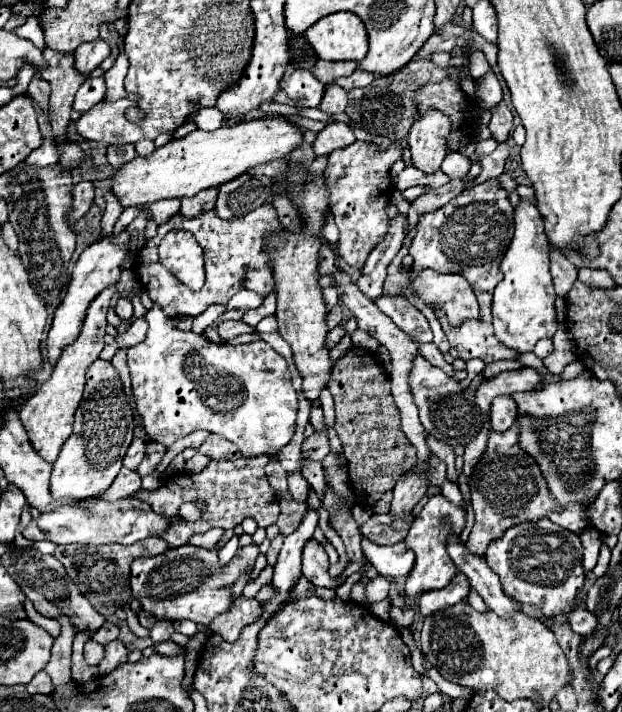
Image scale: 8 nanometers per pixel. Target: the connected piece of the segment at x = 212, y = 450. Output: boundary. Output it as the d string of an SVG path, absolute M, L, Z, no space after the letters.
M209 435L203 441L203 445L199 447L199 451L211 459L237 459L237 457L241 457L237 447L219 435Z

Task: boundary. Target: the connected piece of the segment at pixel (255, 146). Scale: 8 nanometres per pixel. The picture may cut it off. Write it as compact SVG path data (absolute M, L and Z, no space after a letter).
M253 119L253 121L241 121L231 125L223 125L215 131L193 131L183 139L173 139L163 147L157 147L149 157L135 155L129 163L123 167L115 169L111 173L111 193L119 199L121 207L143 207L147 203L155 203L161 199L171 199L171 197L193 197L203 189L209 187L221 187L229 179L235 179L237 175L243 175L247 169L269 163L273 159L283 159L287 157L297 145L301 143L301 131L289 123L287 119Z

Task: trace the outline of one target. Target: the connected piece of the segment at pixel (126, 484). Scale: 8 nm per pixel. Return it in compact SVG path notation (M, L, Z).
M121 469L119 475L115 477L113 485L107 491L101 491L97 497L93 499L105 499L105 501L117 501L123 497L131 497L141 489L141 477L135 471L129 469Z

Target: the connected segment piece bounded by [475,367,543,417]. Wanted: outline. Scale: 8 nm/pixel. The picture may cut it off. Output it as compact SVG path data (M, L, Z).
M525 367L519 371L505 371L493 379L483 381L475 393L475 399L477 399L477 405L481 407L483 415L489 417L489 407L491 407L493 397L513 395L517 391L529 391L533 385L537 385L541 381L543 381L541 375L531 367Z

